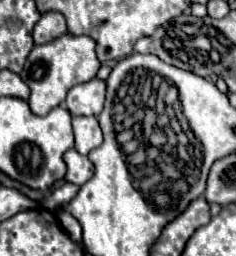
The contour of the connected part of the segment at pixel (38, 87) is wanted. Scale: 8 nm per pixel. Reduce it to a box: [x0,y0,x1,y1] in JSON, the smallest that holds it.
[20,35,100,115]

